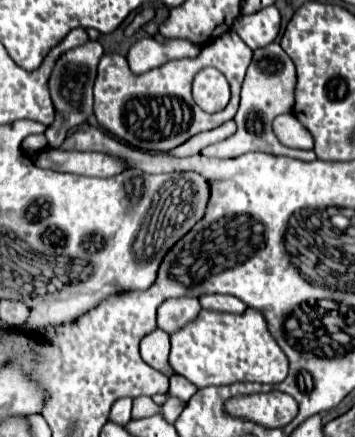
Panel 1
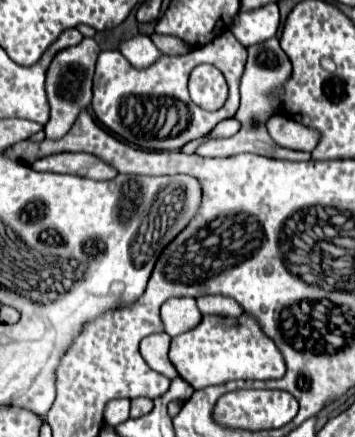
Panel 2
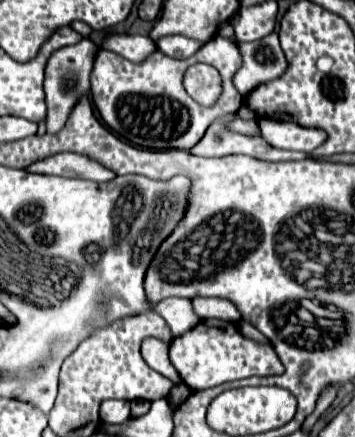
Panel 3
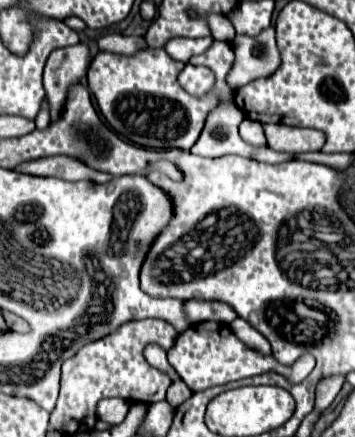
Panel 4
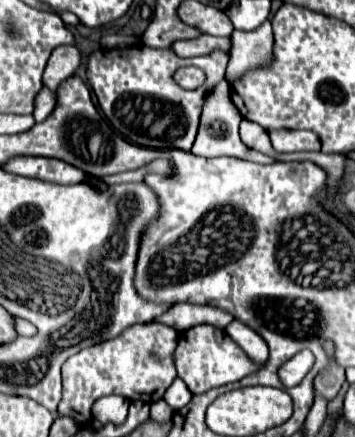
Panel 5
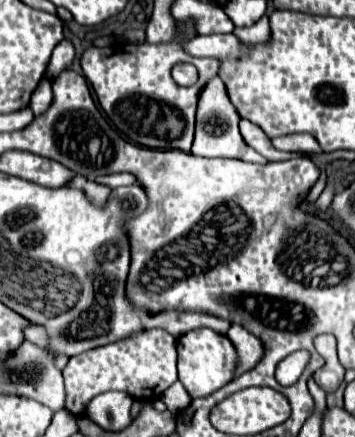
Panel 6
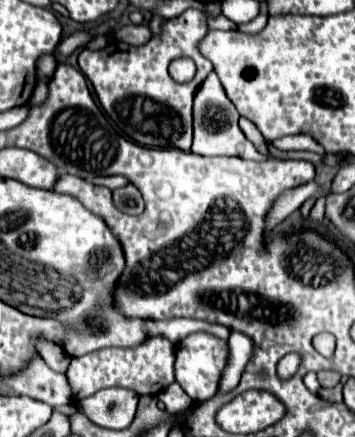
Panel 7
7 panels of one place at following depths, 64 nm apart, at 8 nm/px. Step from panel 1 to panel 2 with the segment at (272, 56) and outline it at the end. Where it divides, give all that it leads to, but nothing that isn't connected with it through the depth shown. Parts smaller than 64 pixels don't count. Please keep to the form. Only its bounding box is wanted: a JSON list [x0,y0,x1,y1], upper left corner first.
[209,38,312,160]

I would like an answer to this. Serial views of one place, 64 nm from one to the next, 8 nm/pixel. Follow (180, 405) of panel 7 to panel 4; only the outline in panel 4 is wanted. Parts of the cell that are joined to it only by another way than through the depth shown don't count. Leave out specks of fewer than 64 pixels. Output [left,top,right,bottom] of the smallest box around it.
[166,380,192,408]

